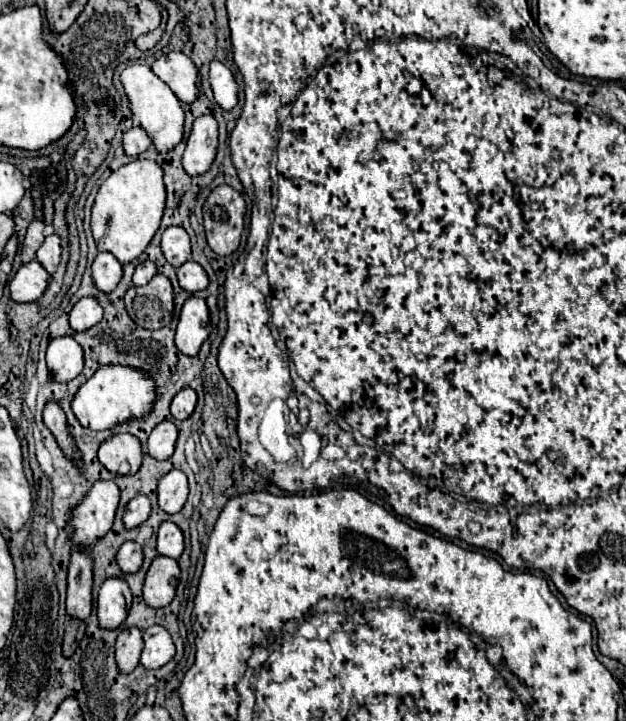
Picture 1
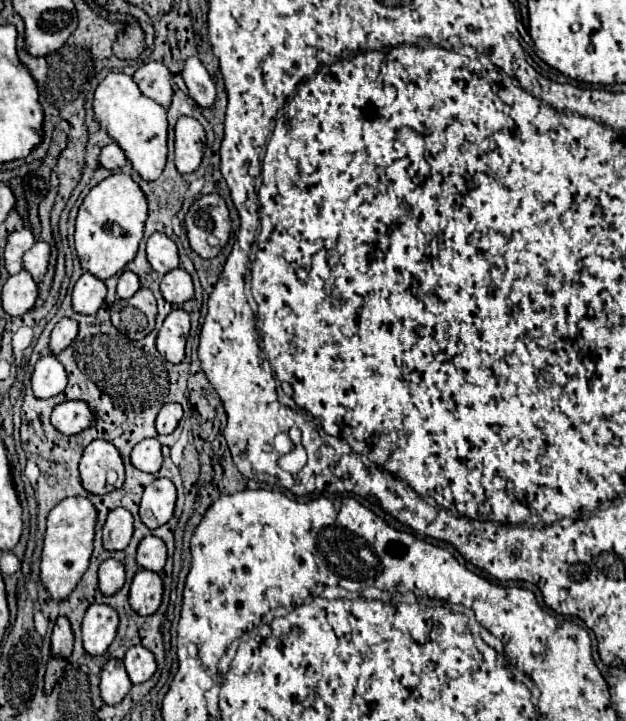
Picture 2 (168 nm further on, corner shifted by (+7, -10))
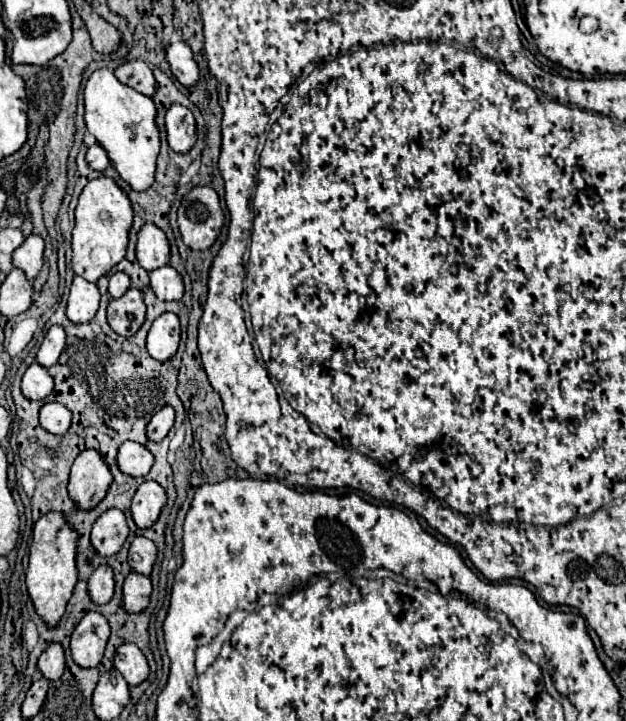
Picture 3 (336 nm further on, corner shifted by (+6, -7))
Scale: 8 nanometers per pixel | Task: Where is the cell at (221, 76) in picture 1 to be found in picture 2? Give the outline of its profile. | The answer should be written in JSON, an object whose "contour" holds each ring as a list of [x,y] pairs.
{"contour":[[[198,56],[186,58],[180,76],[182,76],[182,80],[184,80],[186,88],[188,88],[188,94],[196,100],[198,106],[210,108],[214,104],[216,88],[214,88],[214,82],[212,82],[210,74],[202,66],[202,62],[198,60]]]}

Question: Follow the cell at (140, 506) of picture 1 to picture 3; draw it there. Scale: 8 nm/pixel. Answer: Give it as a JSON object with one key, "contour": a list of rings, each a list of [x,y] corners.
{"contour":[[[109,509],[95,521],[91,531],[91,543],[99,555],[109,557],[121,551],[127,535],[129,535],[129,527],[125,513],[119,509]]]}

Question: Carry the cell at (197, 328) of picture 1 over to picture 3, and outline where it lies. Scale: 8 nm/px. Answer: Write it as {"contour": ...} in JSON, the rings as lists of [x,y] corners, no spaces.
{"contour":[[[163,313],[159,315],[147,335],[147,351],[157,361],[169,361],[179,347],[181,329],[179,329],[179,317],[175,313]]]}

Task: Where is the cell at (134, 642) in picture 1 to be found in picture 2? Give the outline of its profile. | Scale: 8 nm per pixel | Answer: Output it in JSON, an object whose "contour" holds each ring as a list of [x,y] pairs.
{"contour":[[[108,660],[100,676],[100,696],[104,704],[120,704],[132,684],[122,660]]]}

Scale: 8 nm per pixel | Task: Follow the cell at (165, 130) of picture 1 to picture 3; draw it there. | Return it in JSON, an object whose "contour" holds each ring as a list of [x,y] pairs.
{"contour":[[[111,69],[95,71],[85,85],[85,125],[87,131],[97,139],[97,143],[107,151],[111,163],[117,167],[119,175],[135,189],[145,191],[155,181],[157,155],[161,149],[159,129],[155,125],[157,107],[151,97],[135,91],[133,87],[121,83]]]}

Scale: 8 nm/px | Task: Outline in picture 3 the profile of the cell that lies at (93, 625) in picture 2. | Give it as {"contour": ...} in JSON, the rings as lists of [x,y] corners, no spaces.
{"contour":[[[89,611],[71,635],[71,653],[77,665],[97,667],[109,639],[109,623],[99,611]]]}

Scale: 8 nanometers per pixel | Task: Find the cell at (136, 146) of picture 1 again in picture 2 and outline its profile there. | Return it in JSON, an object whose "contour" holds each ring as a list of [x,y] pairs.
{"contour":[[[108,144],[108,146],[102,148],[102,152],[100,152],[100,156],[98,156],[98,162],[100,162],[100,166],[106,168],[106,170],[116,170],[116,168],[120,168],[120,166],[126,164],[126,156],[124,156],[124,152],[120,150],[118,144]]]}

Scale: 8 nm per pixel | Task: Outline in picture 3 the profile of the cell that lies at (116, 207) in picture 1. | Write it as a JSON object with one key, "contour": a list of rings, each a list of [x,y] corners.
{"contour":[[[101,175],[99,179],[89,181],[89,185],[83,189],[77,209],[75,209],[75,229],[73,229],[73,271],[87,281],[97,281],[101,275],[107,275],[127,253],[129,243],[129,229],[133,225],[133,207],[129,195],[115,183],[115,179]]]}

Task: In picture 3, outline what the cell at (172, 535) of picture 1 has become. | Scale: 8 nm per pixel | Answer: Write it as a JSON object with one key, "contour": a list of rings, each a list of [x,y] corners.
{"contour":[[[135,537],[129,547],[129,565],[133,571],[151,575],[153,565],[157,561],[157,547],[147,537]]]}

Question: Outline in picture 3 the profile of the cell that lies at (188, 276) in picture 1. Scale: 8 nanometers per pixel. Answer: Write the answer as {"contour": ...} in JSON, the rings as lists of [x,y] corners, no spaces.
{"contour":[[[171,265],[151,271],[149,277],[151,277],[151,289],[161,301],[179,301],[183,297],[185,293],[183,279]]]}

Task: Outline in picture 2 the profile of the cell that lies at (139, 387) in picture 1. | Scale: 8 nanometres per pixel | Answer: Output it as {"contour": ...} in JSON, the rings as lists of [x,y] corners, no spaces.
{"contour":[[[70,400],[54,408],[54,412],[50,414],[50,422],[62,434],[78,434],[94,424],[94,416],[86,402]]]}

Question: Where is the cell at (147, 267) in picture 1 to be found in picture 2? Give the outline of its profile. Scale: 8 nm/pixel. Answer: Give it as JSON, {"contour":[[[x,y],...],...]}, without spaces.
{"contour":[[[122,272],[118,278],[118,286],[116,286],[116,296],[118,298],[130,298],[136,290],[140,288],[140,280],[134,272]]]}

